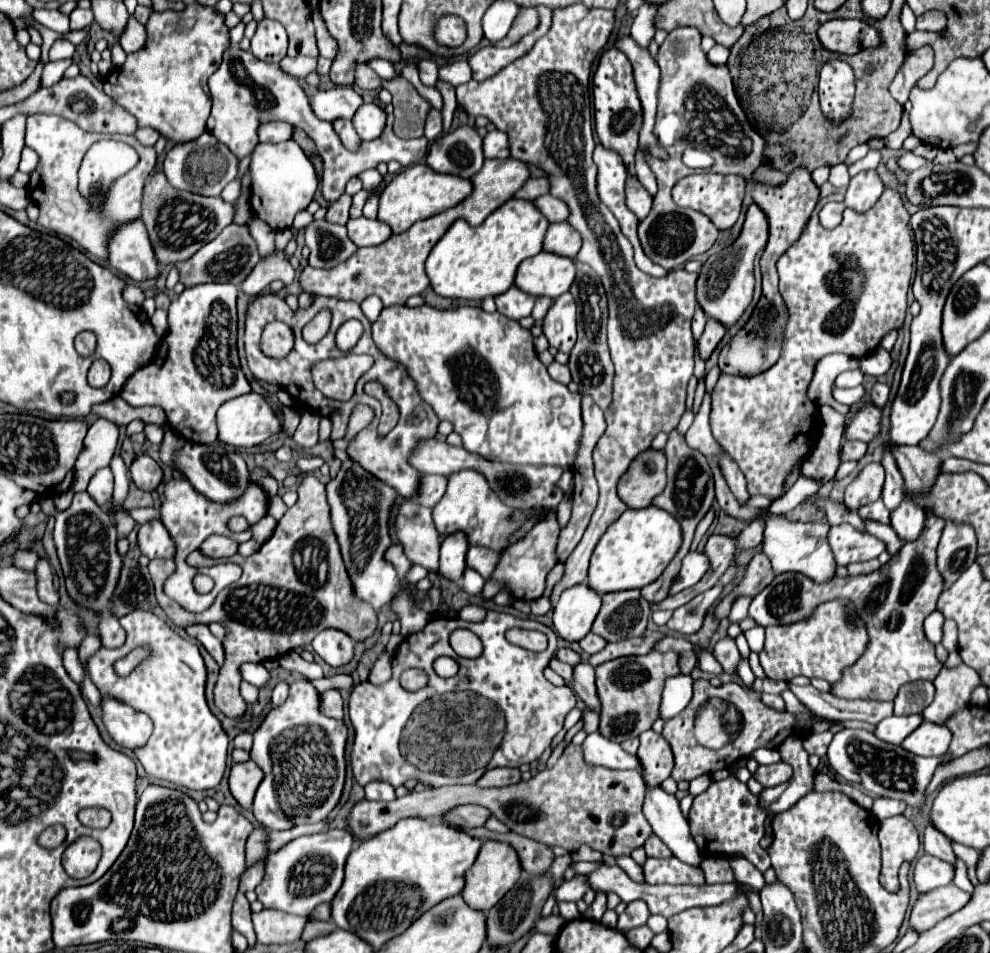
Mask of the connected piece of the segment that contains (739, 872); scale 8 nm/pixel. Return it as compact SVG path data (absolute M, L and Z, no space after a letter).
M737 857L737 859L731 859L729 863L731 863L731 869L733 869L733 875L735 875L737 883L749 885L755 891L761 891L765 887L763 873L759 869L755 869L747 859Z

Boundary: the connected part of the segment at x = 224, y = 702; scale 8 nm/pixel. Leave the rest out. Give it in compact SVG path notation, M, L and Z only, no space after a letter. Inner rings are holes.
M307 475L305 481L299 487L299 499L297 503L285 513L285 517L279 521L273 537L261 545L261 549L251 555L251 557L241 557L233 555L229 561L237 563L243 569L243 575L237 583L231 587L223 589L215 603L203 611L203 613L190 613L178 605L163 593L163 583L165 579L173 573L173 559L153 559L149 563L149 573L155 585L155 597L161 609L173 619L177 627L187 627L193 623L223 623L225 625L225 639L223 639L223 649L225 649L225 663L219 675L219 681L215 685L215 705L231 719L241 719L247 711L245 699L239 695L239 667L243 663L261 663L263 659L275 659L285 655L287 651L295 647L305 647L309 645L317 633L325 629L339 629L347 633L353 641L365 641L377 631L377 613L375 609L367 603L355 597L353 583L347 575L347 569L341 559L339 543L331 525L331 511L329 503L325 499L325 485L319 483L313 475Z

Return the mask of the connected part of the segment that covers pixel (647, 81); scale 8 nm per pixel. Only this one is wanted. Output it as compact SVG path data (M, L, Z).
M623 35L621 39L617 39L615 47L621 49L629 57L629 61L633 65L637 91L639 91L639 99L641 99L641 105L643 105L643 129L639 133L641 147L647 147L647 151L655 153L655 157L667 157L667 153L661 149L659 141L651 133L653 131L653 123L655 123L655 111L657 111L659 67L655 63L655 59L651 57L649 49L639 47L633 41L631 35Z

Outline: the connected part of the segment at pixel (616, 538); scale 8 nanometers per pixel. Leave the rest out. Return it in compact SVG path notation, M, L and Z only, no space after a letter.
M653 505L647 509L627 509L599 539L589 561L589 587L597 593L641 589L655 581L681 545L679 523Z

